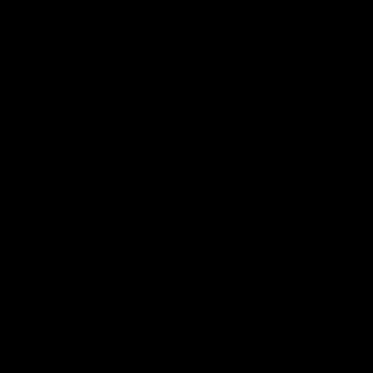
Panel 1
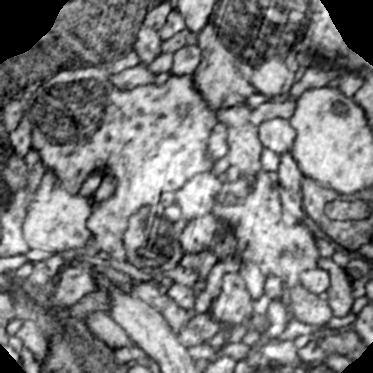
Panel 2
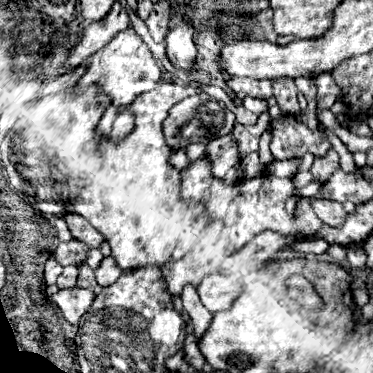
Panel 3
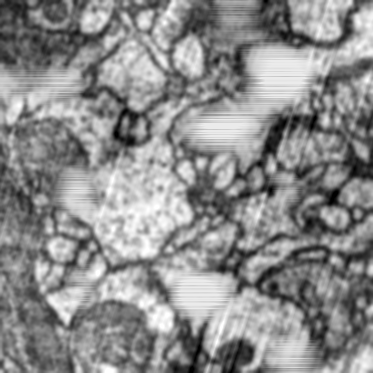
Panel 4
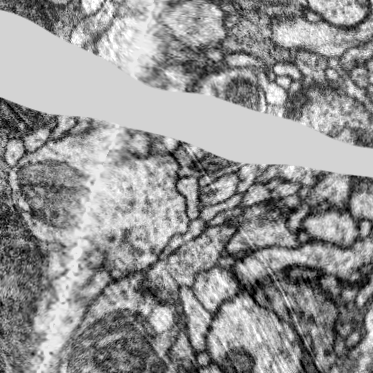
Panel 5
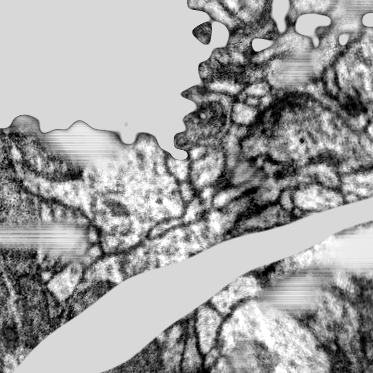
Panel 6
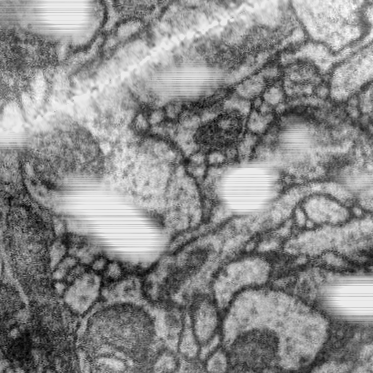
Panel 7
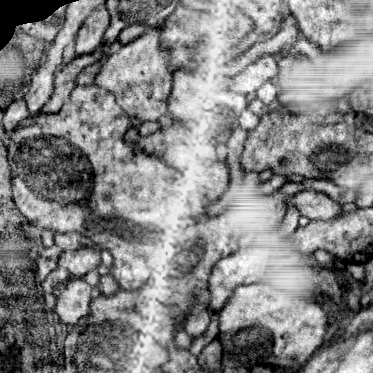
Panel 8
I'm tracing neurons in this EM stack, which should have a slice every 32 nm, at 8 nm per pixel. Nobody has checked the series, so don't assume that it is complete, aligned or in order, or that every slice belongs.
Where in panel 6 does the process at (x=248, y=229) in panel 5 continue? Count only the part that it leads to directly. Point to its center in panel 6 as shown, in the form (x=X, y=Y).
(x=273, y=216)

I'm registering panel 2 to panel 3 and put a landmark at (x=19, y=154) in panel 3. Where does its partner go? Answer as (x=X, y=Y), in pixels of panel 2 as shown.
(x=48, y=100)

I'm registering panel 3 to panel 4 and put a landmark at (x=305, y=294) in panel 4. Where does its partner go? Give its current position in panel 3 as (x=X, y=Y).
(x=299, y=292)

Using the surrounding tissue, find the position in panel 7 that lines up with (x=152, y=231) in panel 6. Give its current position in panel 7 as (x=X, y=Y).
(x=172, y=244)

